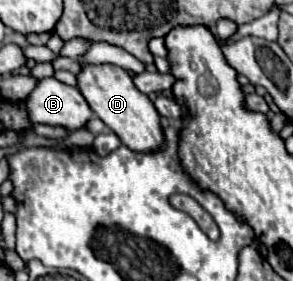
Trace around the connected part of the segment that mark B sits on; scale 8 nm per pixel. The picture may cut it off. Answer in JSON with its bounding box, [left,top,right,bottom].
[24,77,94,131]

